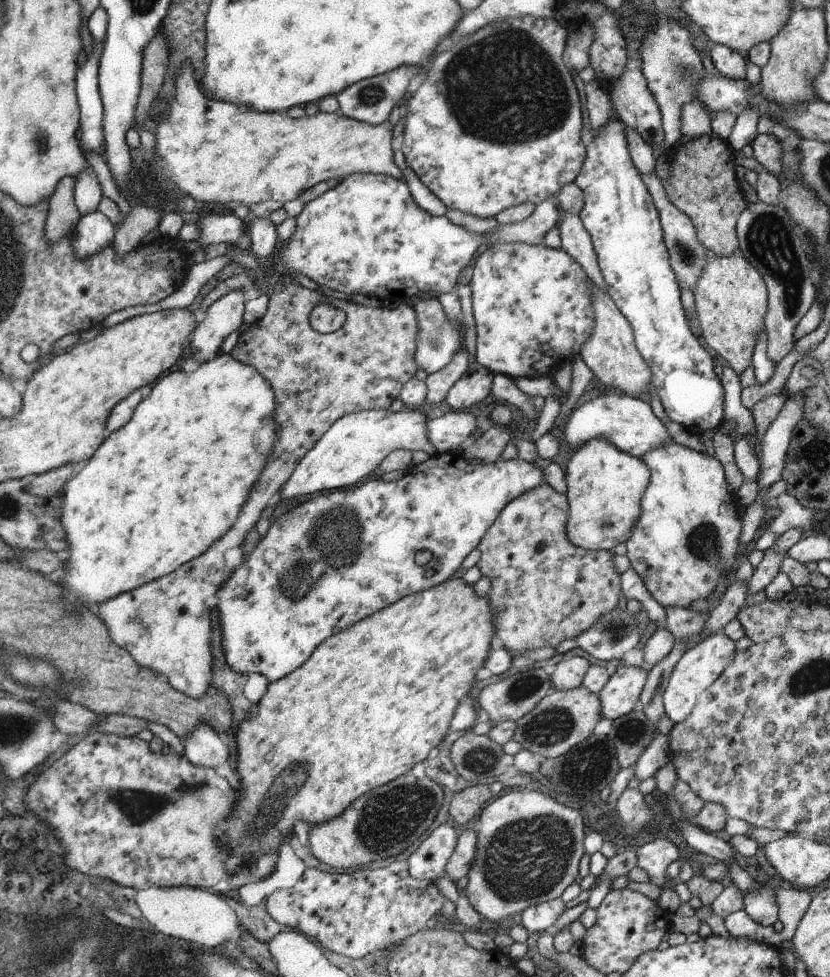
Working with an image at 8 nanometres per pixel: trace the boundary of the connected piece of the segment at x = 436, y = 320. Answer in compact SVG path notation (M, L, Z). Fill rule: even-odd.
M425 296L415 302L413 309L417 314L419 333L418 333L418 348L415 352L415 361L419 368L432 376L437 370L444 368L448 362L453 359L453 356L465 347L462 345L463 334L460 321L448 322L444 308L438 298Z

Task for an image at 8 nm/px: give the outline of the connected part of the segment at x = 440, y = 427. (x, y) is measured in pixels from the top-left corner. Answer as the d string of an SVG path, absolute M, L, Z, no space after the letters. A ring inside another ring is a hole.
M449 411L444 416L429 420L429 442L436 448L438 453L457 452L456 448L465 448L471 441L470 436L474 434L474 430L478 426L482 426L482 422L478 421L478 417L470 412Z

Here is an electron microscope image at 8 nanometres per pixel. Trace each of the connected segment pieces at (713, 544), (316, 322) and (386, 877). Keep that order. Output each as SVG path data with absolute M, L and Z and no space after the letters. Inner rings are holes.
M678 443L667 445L666 447L660 447L655 449L643 457L640 457L644 462L647 462L649 469L652 470L651 484L647 486L644 498L642 500L642 510L636 526L633 527L633 533L631 538L626 541L627 555L631 562L631 567L640 575L640 578L644 581L648 592L652 595L652 598L660 604L664 609L689 609L692 606L694 600L709 599L712 596L712 592L716 590L718 582L724 578L724 576L731 579L730 572L734 570L734 564L736 564L736 556L740 552L740 534L742 534L742 520L738 516L738 508L736 504L732 502L732 492L728 488L727 478L724 478L724 469L719 459L703 456L702 454L693 450L688 450L684 446Z
M315 287L320 298L323 300L319 303L309 316L309 322L314 330L322 334L335 333L339 328L342 328L347 315L344 310L340 309L340 296L325 288ZM330 300L336 304L330 305Z
M394 858L382 868L360 868L349 874L336 874L308 867L302 878L291 888L276 888L265 905L276 922L284 922L284 926L296 926L296 930L304 930L308 938L324 942L324 948L352 958L364 958L368 954L376 956L379 952L386 953L388 949L424 930L426 922L440 913L446 899L438 886L434 885L434 881L417 879L411 874L409 862Z

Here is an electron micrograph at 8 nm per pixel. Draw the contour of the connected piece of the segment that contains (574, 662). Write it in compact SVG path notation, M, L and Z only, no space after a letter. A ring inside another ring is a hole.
M572 656L568 660L561 660L549 669L553 688L558 691L580 688L589 666L590 662L582 656Z

